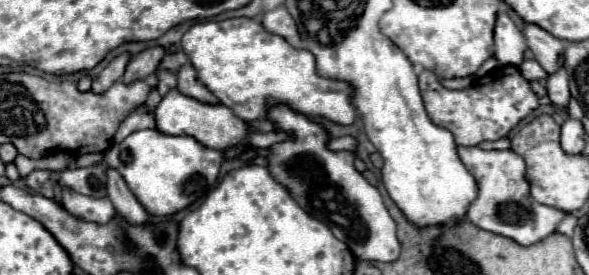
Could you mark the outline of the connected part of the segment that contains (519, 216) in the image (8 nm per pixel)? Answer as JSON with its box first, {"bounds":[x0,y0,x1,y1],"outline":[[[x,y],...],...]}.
{"bounds":[458,147,568,247],"outline":[[[458,147],[458,155],[466,169],[474,175],[478,183],[478,199],[468,211],[468,221],[476,227],[514,239],[516,243],[528,247],[534,245],[556,231],[560,221],[568,215],[560,209],[542,205],[528,195],[528,183],[524,177],[524,159],[512,149],[506,151],[484,151],[480,147]]]}

